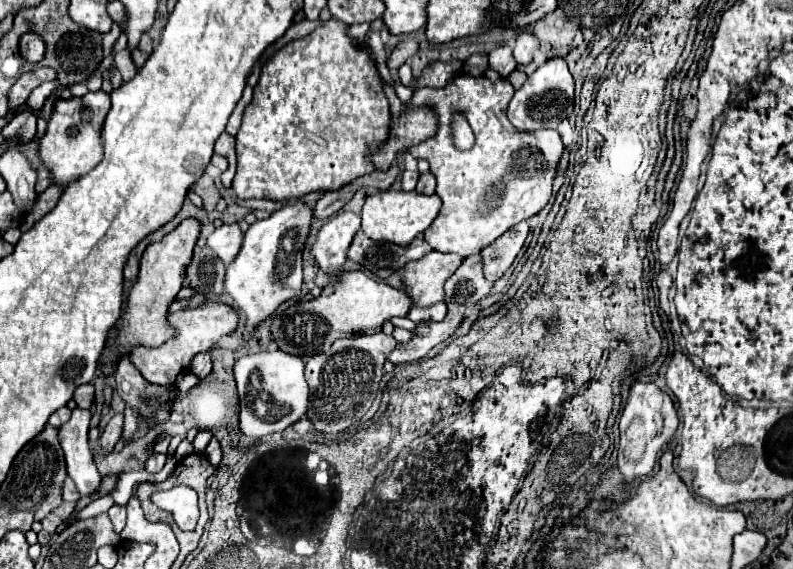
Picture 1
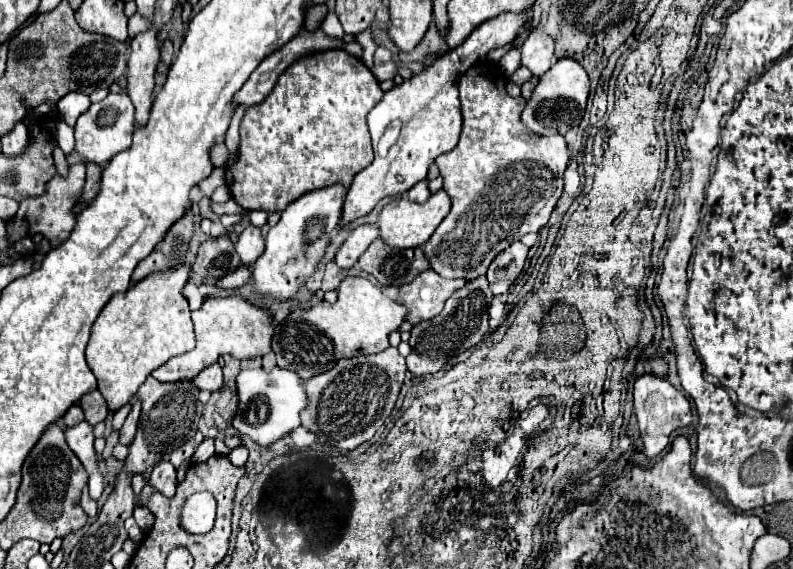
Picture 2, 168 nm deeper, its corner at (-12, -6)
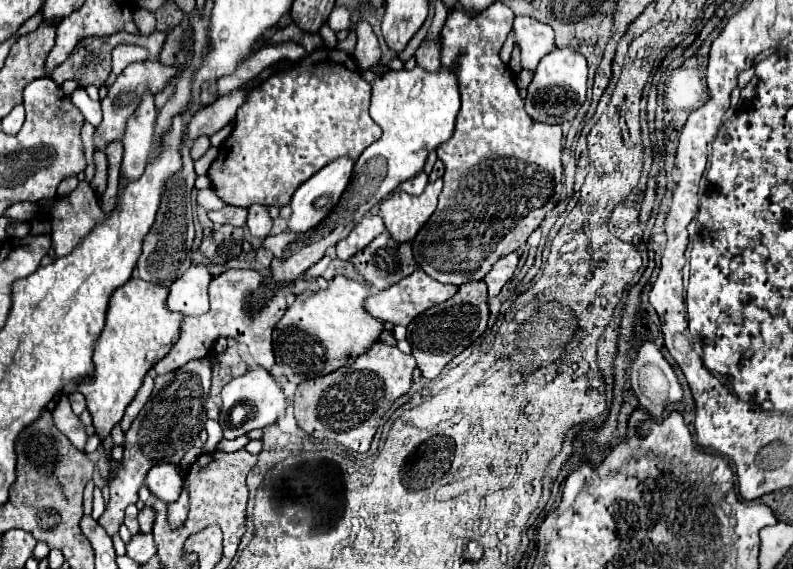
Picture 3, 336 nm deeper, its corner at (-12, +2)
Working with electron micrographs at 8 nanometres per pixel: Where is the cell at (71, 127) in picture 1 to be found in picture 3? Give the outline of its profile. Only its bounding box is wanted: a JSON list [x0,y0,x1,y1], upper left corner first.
[96,60,178,142]

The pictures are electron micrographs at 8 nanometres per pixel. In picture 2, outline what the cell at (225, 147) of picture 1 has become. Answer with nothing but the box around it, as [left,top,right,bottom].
[210,142,228,166]

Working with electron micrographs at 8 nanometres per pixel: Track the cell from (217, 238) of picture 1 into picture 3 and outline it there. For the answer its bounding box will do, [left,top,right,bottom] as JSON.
[246,204,272,238]

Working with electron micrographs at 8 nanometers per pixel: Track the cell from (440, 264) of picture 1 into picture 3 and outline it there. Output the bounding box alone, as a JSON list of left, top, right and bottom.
[364,268,456,326]

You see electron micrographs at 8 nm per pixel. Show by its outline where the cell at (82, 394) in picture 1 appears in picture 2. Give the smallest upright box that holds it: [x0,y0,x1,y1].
[80,390,108,426]

